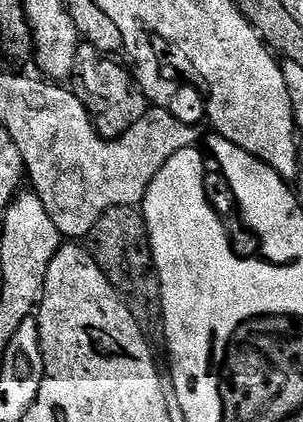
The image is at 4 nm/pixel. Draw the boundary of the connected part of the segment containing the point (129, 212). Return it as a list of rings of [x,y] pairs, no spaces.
[[[118,206],[107,210],[93,224],[89,235],[89,249],[93,260],[105,272],[109,284],[119,293],[119,299],[129,308],[133,320],[143,329],[144,334],[154,335],[163,321],[163,301],[159,273],[153,260],[151,241],[147,235],[147,221],[134,206]]]

